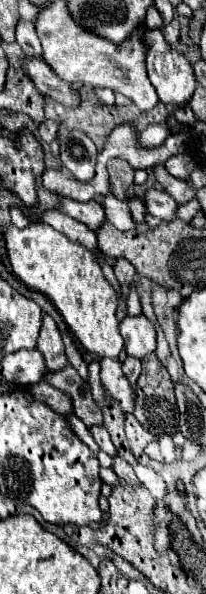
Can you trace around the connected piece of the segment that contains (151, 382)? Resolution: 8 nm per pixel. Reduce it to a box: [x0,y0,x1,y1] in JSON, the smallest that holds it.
[134,356,178,436]

